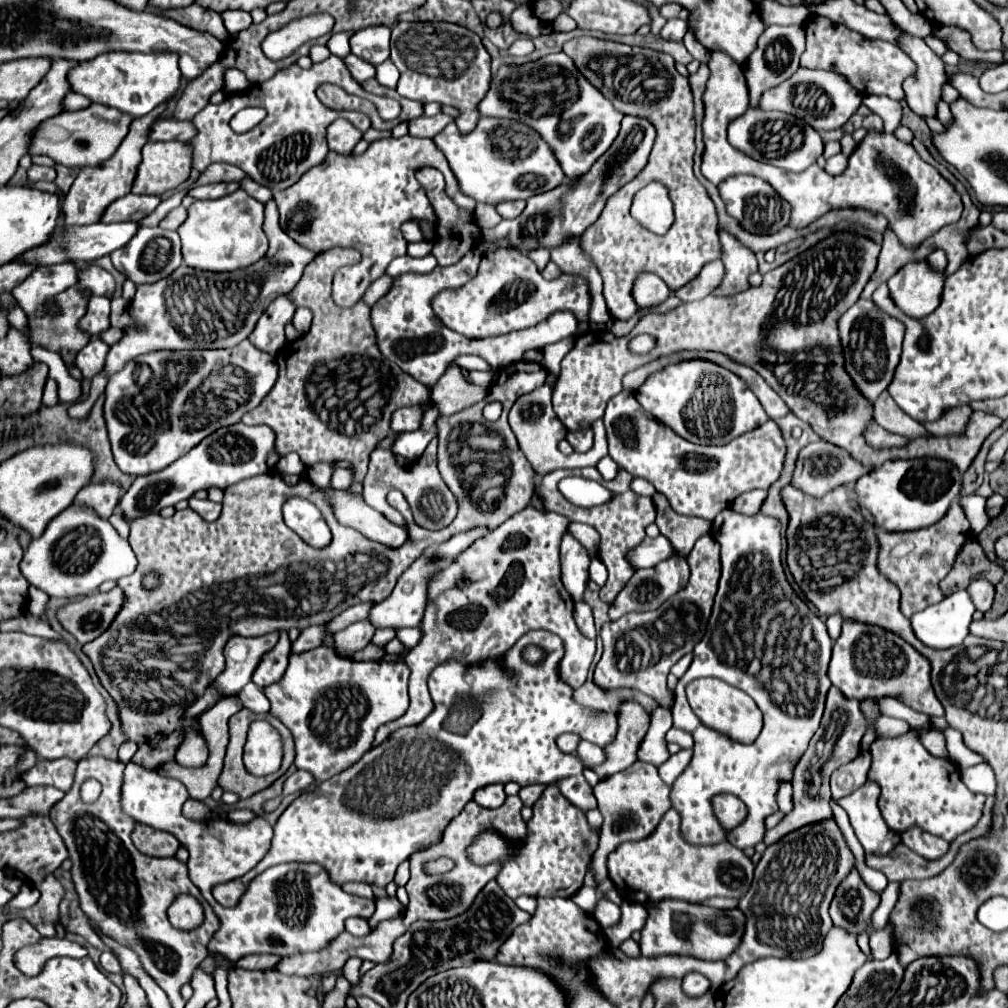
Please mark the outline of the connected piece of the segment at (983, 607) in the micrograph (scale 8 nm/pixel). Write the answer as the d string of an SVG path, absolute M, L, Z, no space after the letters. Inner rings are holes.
M975 579L969 583L967 587L977 611L989 611L991 609L991 603L993 603L993 597L995 597L995 585L989 583L987 579Z

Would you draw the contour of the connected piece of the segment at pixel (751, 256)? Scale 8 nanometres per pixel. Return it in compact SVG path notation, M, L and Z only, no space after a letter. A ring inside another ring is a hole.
M723 231L721 245L723 245L723 265L725 265L725 279L721 287L713 295L733 295L749 289L749 275L757 271L755 253L745 247L735 235Z

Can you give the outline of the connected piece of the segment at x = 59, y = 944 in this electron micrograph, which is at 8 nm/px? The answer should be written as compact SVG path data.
M39 939L39 943L23 947L19 953L15 953L15 965L21 967L23 975L35 977L53 957L85 957L85 955L87 949L69 939Z

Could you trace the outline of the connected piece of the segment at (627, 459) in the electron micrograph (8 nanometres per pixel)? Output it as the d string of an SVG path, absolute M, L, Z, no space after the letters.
M631 391L613 397L605 409L609 455L633 477L643 477L663 493L679 515L713 521L719 511L731 507L735 497L753 489L769 489L781 475L787 445L775 421L733 439L723 447L699 447L655 421L635 401Z

